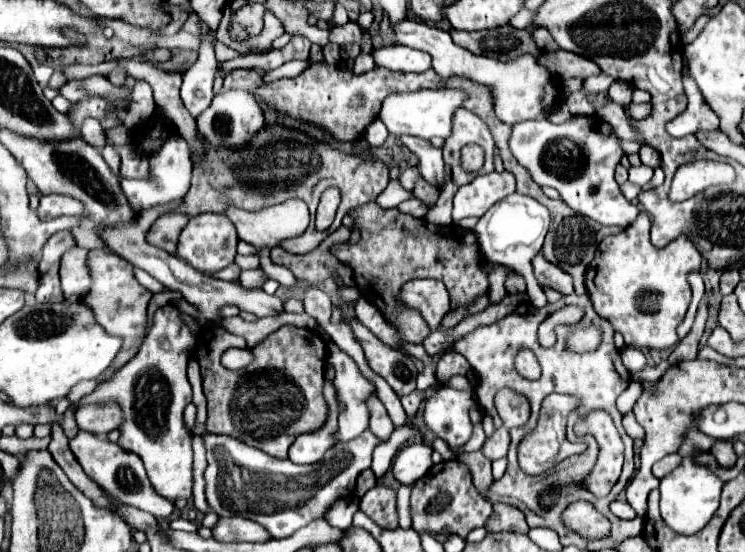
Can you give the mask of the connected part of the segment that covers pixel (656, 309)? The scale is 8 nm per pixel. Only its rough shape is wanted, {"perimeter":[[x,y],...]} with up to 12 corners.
{"perimeter":[[649,216],[607,236],[587,294],[625,346],[667,350],[701,264]]}

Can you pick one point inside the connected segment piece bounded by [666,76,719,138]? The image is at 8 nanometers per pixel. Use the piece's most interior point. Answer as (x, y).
(697, 116)

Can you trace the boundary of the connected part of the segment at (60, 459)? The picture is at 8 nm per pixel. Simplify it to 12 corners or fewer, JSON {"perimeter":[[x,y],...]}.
{"perimeter":[[57,420],[49,422],[47,450],[69,480],[103,508],[111,508],[103,490],[75,460]]}

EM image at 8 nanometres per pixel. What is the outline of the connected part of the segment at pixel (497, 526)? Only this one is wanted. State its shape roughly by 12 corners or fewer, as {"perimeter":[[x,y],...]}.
{"perimeter":[[493,504],[489,532],[529,532],[523,512]]}

